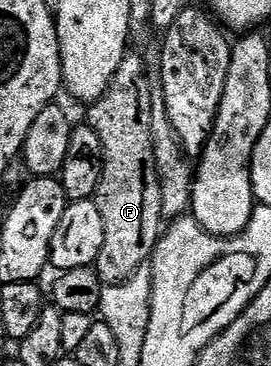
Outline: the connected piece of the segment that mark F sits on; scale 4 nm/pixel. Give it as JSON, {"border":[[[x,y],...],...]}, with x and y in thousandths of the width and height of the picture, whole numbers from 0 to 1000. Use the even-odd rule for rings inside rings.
{"border":[[[469,150],[399,249],[325,290],[321,336],[376,385],[376,484],[351,530],[387,631],[380,686],[365,686],[351,727],[376,781],[450,776],[498,751],[513,730],[561,705],[579,653],[601,634],[594,525],[568,456],[561,363],[539,320],[542,287],[572,254],[528,232],[531,216],[531,172]]]}

